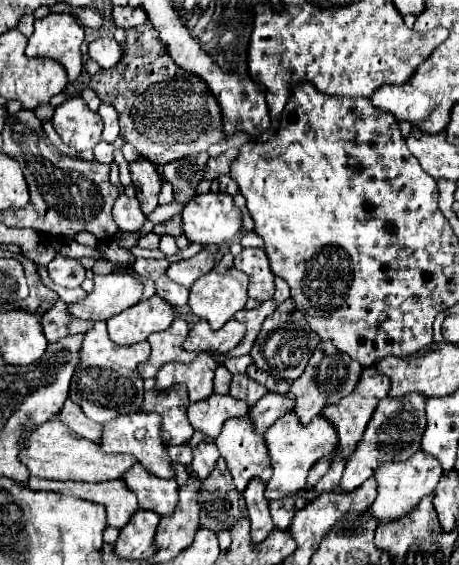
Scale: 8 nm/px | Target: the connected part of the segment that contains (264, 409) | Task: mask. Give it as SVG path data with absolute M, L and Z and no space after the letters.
M267 393L267 395L263 395L261 401L257 401L251 407L249 413L257 425L257 431L265 433L283 413L287 413L291 409L293 409L293 399L289 399L287 395L281 395L281 393Z

